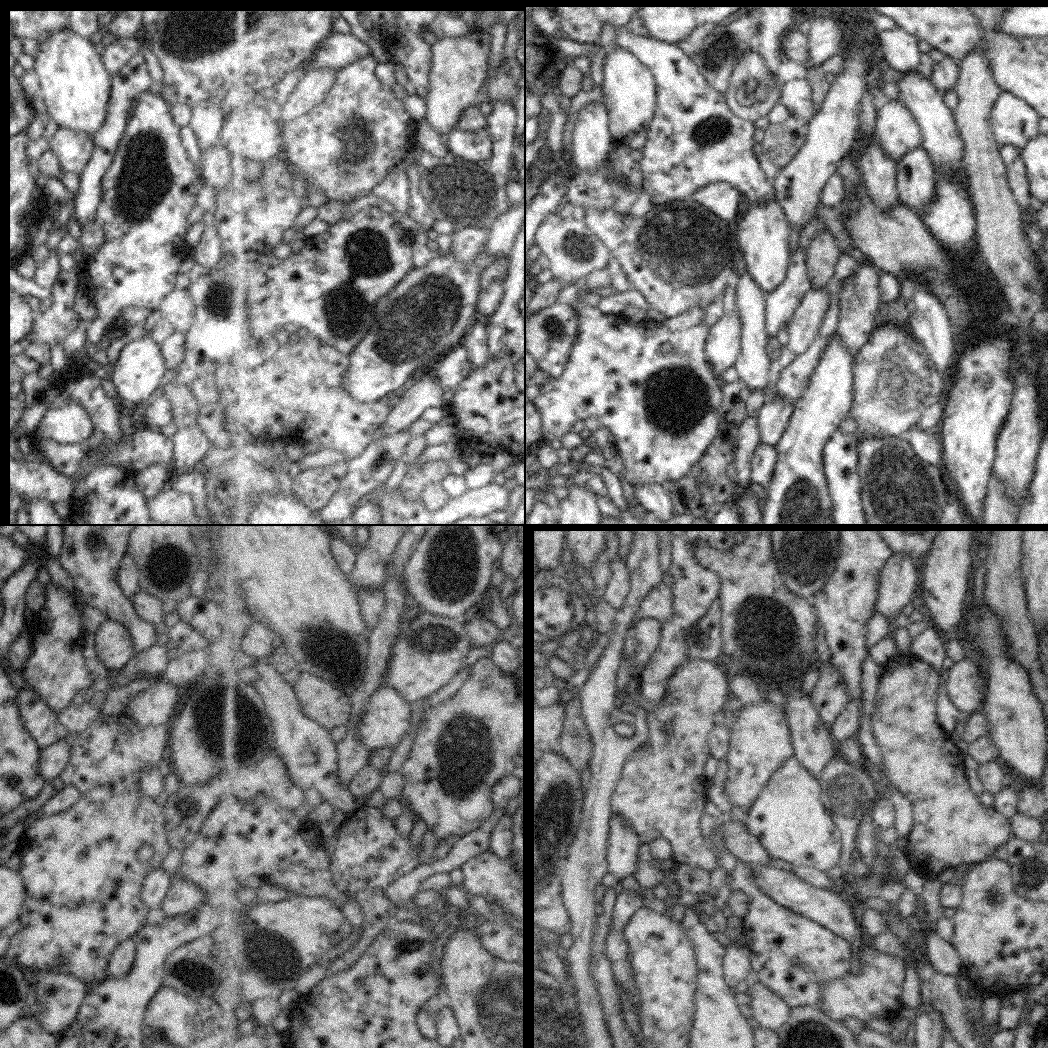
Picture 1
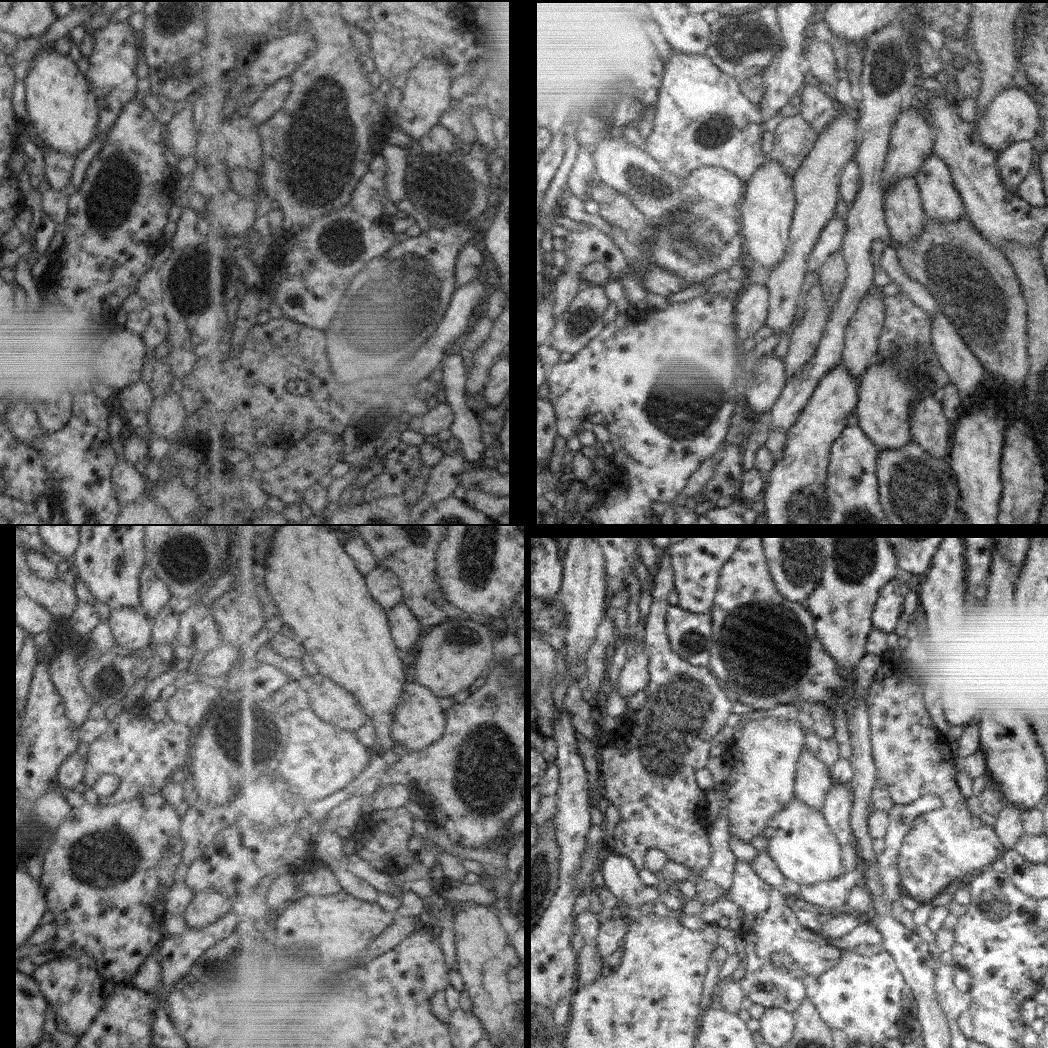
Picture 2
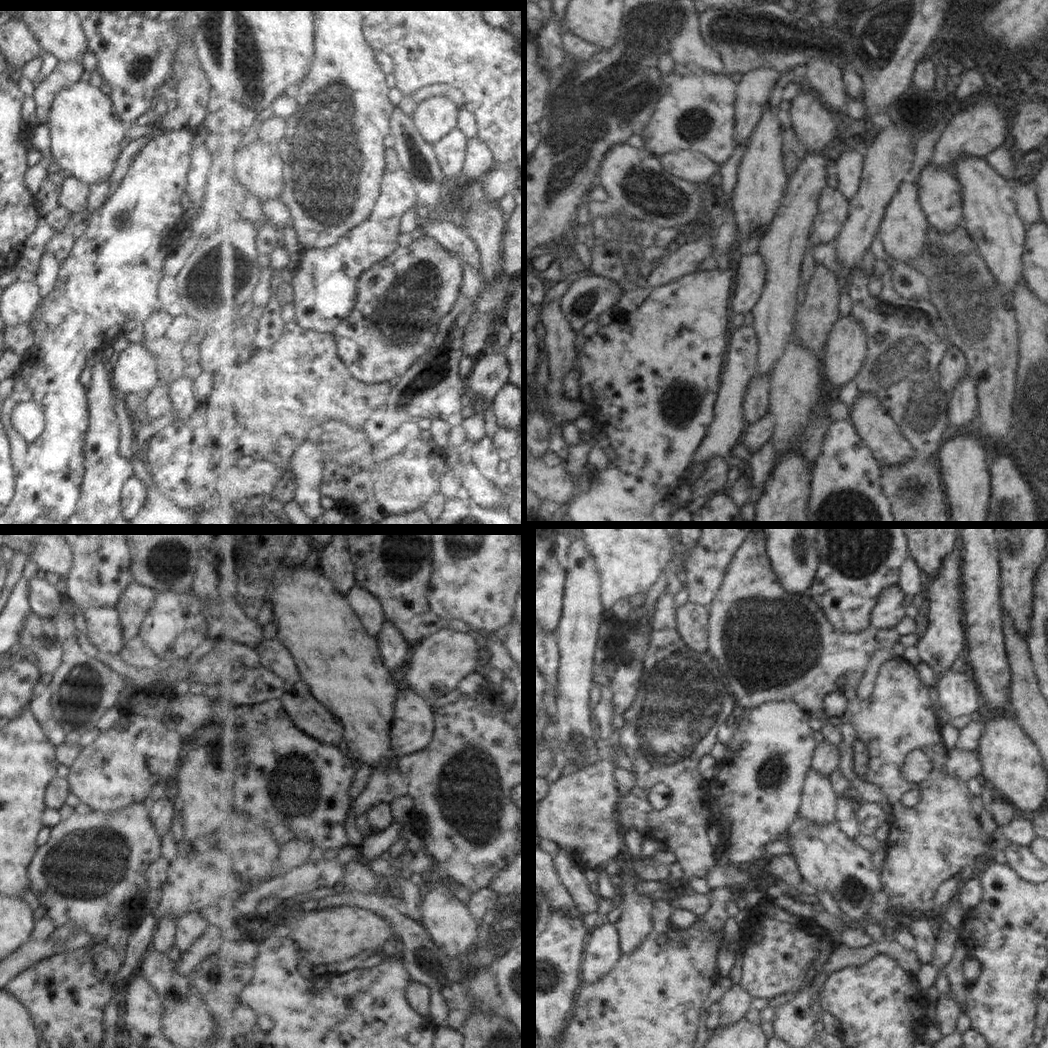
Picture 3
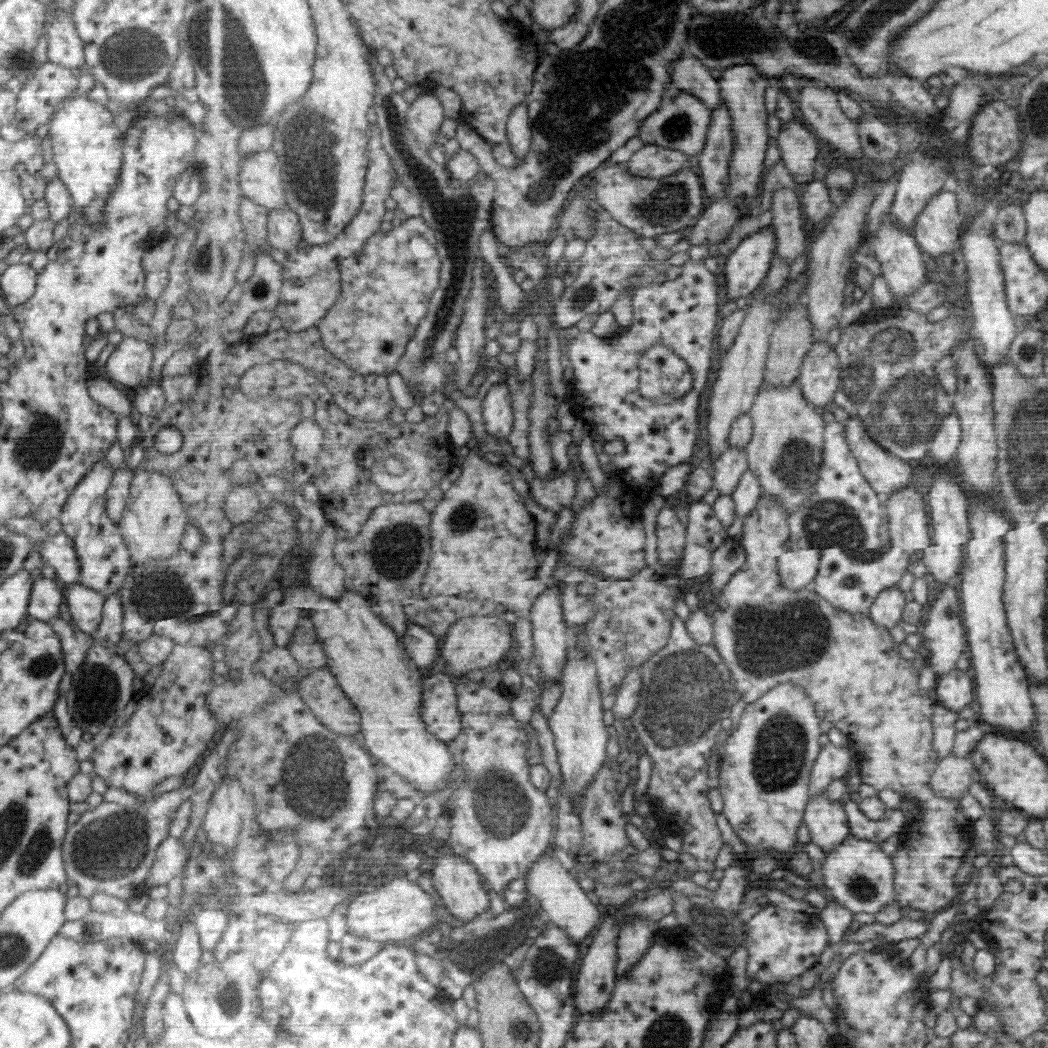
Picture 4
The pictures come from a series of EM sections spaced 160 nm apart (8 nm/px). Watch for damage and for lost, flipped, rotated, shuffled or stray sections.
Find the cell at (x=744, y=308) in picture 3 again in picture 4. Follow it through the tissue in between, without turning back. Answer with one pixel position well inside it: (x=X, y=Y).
(x=748, y=266)

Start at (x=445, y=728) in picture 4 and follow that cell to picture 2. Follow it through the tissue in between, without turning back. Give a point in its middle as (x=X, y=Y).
(x=418, y=722)

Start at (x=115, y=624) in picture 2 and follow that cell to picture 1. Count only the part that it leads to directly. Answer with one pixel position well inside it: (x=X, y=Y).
(x=113, y=648)

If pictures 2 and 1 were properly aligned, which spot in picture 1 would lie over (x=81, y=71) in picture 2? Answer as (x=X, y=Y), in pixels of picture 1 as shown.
(x=107, y=81)

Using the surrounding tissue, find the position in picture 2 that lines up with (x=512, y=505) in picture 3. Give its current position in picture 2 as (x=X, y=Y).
(x=500, y=496)

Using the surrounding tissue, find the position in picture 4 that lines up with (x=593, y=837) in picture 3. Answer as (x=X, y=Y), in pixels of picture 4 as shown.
(x=598, y=831)

